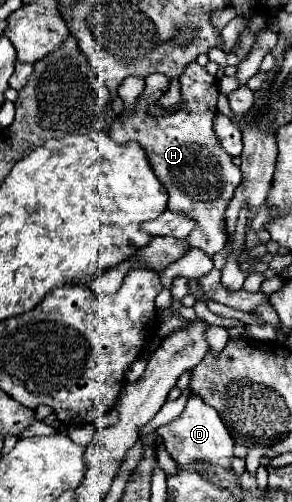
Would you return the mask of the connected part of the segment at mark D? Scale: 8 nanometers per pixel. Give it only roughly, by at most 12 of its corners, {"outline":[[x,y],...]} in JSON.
{"outline":[[193,393],[159,427],[177,465],[231,465],[233,439]]}

